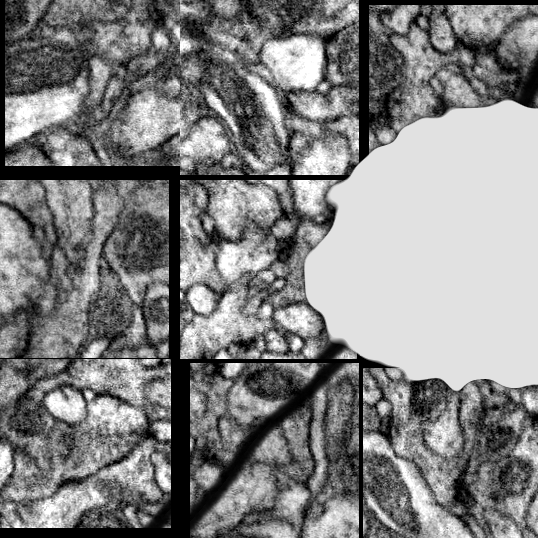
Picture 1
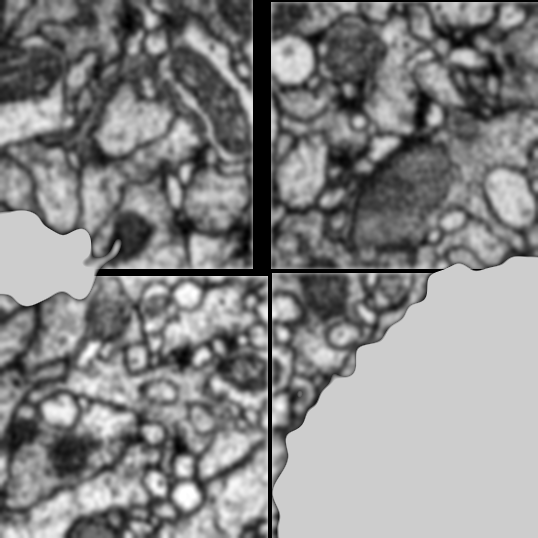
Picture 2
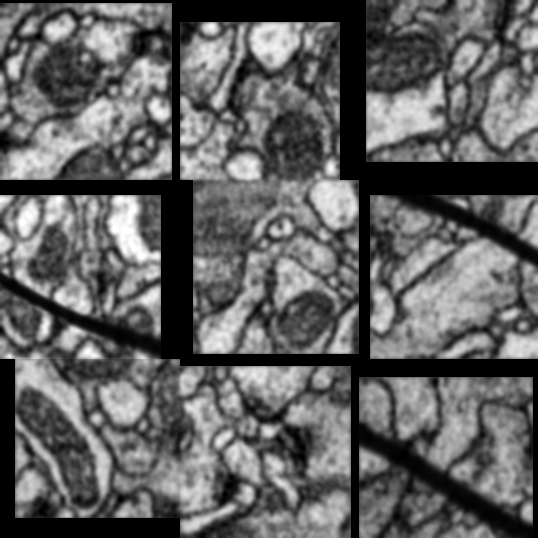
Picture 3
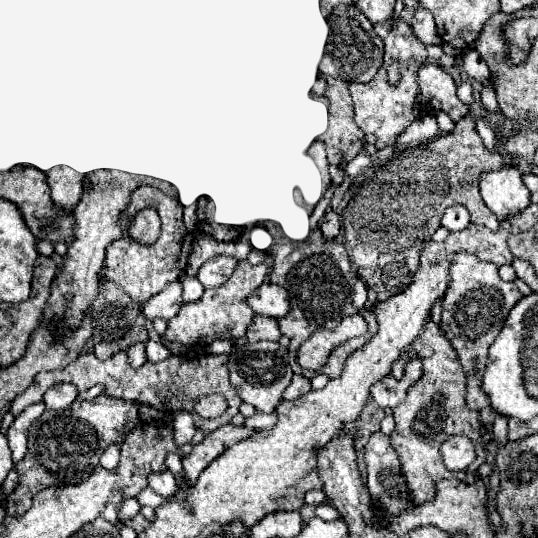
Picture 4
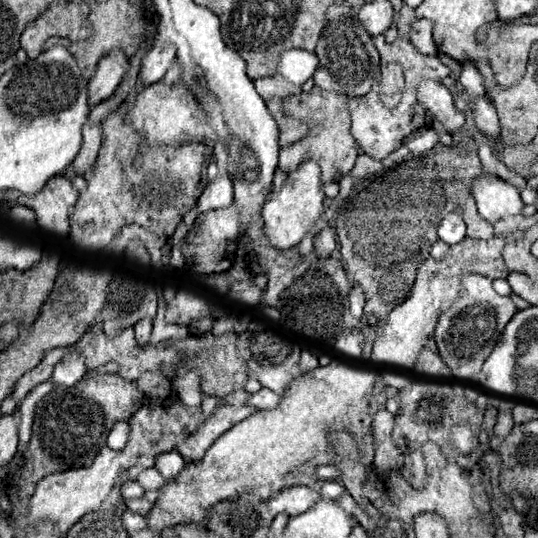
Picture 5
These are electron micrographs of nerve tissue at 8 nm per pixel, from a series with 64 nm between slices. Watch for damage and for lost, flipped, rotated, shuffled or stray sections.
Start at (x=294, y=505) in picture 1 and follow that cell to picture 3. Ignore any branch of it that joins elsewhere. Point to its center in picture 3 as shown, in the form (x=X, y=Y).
(x=511, y=315)

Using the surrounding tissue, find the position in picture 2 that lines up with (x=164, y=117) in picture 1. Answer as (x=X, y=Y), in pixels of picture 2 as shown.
(x=136, y=126)

